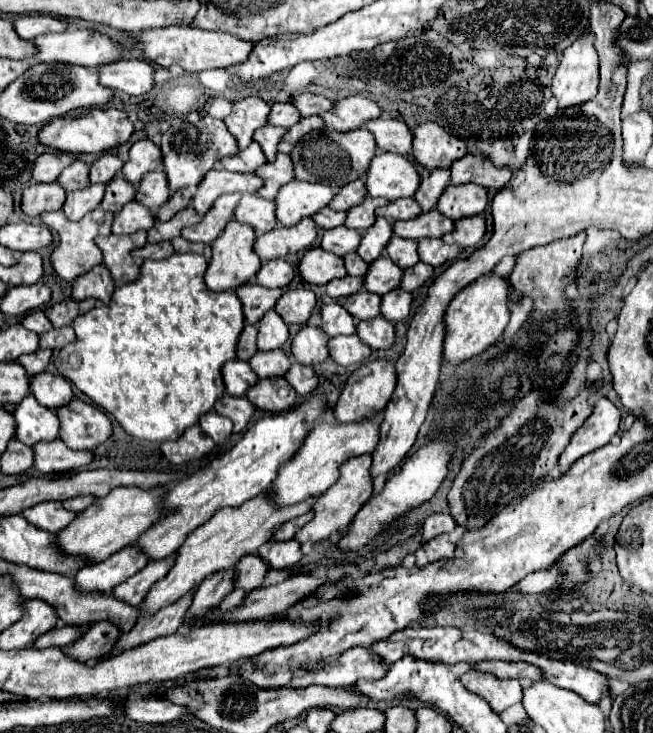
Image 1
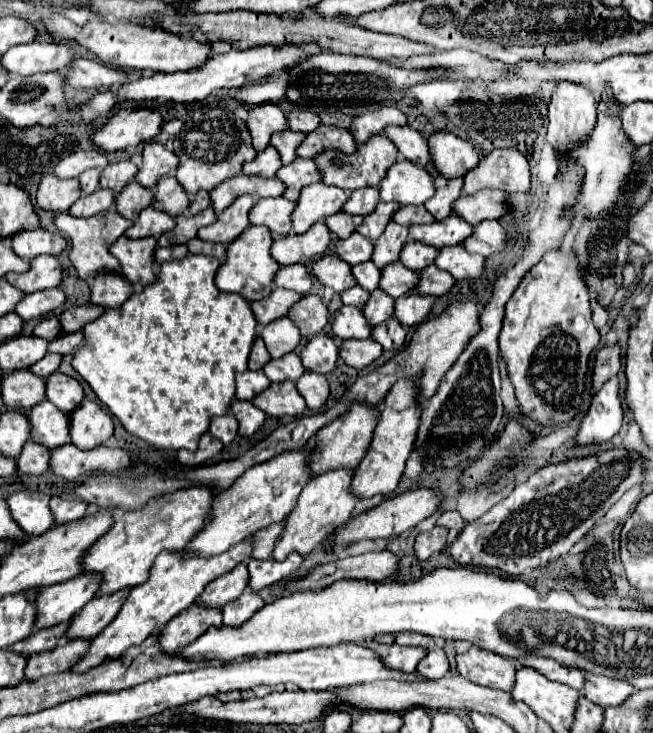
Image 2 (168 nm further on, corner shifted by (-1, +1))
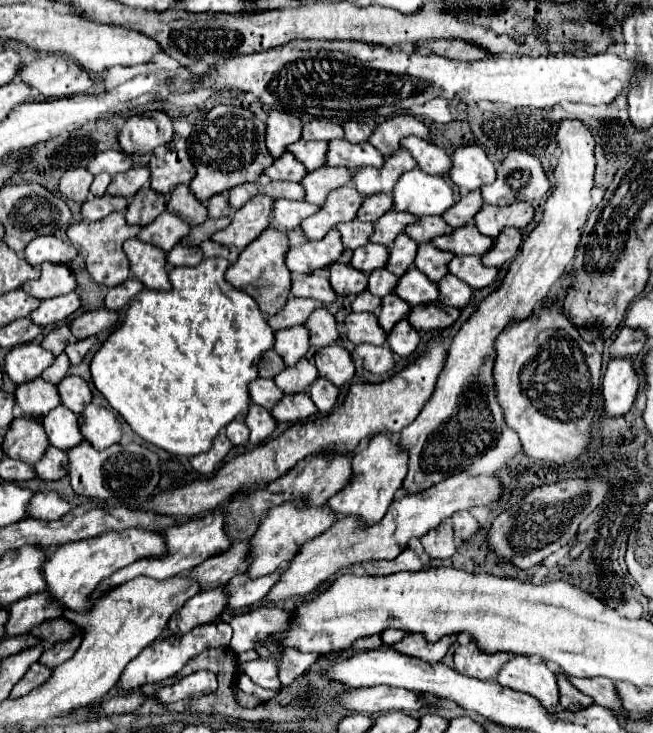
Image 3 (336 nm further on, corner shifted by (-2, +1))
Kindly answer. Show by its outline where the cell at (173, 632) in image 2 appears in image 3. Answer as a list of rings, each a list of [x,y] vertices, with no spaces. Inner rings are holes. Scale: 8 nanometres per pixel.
[[[225,622],[219,624],[203,624],[193,628],[187,634],[181,636],[167,636],[157,640],[155,644],[151,644],[151,648],[145,648],[135,660],[131,660],[131,664],[127,664],[127,668],[123,670],[117,688],[121,692],[135,692],[145,684],[155,684],[161,682],[165,678],[173,678],[185,664],[187,660],[191,660],[193,656],[197,656],[199,652],[207,650],[207,648],[227,648],[229,640],[231,640],[231,626]]]

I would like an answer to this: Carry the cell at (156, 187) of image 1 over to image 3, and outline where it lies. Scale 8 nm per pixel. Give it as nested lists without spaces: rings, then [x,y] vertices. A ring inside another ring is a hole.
[[[181,184],[179,188],[175,188],[167,198],[169,198],[167,212],[177,214],[179,218],[183,218],[189,224],[195,222],[195,226],[199,226],[199,224],[203,224],[209,218],[205,204],[201,200],[197,200],[193,196],[191,188],[185,186],[185,184]]]

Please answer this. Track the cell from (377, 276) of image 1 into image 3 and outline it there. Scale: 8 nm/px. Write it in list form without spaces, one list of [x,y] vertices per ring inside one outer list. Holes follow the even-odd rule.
[[[411,268],[405,276],[399,278],[395,294],[399,294],[411,306],[431,304],[431,302],[437,302],[439,288],[437,288],[435,282],[427,280],[427,276],[423,272],[419,272],[417,268]]]

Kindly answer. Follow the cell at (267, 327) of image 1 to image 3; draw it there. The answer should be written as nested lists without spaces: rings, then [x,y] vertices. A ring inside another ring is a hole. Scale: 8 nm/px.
[[[295,326],[279,330],[275,334],[275,350],[285,360],[287,366],[295,366],[309,350],[309,332],[305,326]]]

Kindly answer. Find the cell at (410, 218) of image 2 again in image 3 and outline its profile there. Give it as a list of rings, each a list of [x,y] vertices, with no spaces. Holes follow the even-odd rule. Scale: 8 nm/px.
[[[427,216],[417,220],[417,224],[407,226],[405,234],[409,238],[413,238],[417,244],[429,244],[433,238],[443,236],[443,234],[451,234],[453,228],[445,224],[445,220],[441,216]]]

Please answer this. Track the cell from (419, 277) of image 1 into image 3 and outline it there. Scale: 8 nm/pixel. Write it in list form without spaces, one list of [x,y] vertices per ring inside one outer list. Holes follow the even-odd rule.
[[[447,274],[439,282],[439,302],[453,306],[453,308],[465,308],[471,302],[471,286],[463,280],[459,280],[453,274]]]

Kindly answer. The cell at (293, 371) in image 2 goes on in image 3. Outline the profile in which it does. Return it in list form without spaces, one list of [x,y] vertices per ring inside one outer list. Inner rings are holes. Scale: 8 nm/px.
[[[301,358],[297,366],[285,368],[279,376],[275,376],[275,384],[283,390],[283,392],[305,392],[311,382],[315,382],[319,378],[317,368],[313,362],[309,362],[307,358]]]

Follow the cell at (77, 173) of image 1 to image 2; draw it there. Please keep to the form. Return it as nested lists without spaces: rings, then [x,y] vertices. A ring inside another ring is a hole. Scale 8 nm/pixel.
[[[90,168],[90,170],[82,172],[82,176],[78,176],[78,182],[80,182],[80,188],[84,194],[92,194],[98,186],[98,180],[100,180],[100,170],[94,170],[94,168]]]

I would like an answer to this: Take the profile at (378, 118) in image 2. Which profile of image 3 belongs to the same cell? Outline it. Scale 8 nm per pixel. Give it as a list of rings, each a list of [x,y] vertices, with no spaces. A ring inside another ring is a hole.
[[[405,114],[405,116],[391,116],[383,124],[379,124],[373,136],[369,138],[369,144],[375,144],[375,148],[387,158],[401,148],[401,140],[405,136],[419,136],[423,140],[431,140],[429,128],[421,120]]]

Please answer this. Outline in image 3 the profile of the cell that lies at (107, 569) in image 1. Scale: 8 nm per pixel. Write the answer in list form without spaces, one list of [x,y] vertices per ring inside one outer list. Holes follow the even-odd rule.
[[[39,592],[35,596],[27,596],[23,600],[17,600],[9,608],[9,620],[7,620],[7,638],[21,636],[31,632],[35,626],[39,626],[45,620],[63,616],[63,610],[57,604],[51,604],[47,600],[47,592]]]

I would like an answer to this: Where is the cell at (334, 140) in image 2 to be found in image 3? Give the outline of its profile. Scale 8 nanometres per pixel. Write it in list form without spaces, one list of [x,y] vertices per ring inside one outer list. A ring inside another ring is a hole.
[[[333,140],[333,142],[329,142],[327,164],[329,164],[329,166],[347,166],[347,168],[351,168],[351,170],[361,168],[361,166],[383,168],[385,158],[383,158],[383,154],[381,154],[377,148],[373,148],[369,142],[351,144],[351,142],[347,142],[347,140]]]

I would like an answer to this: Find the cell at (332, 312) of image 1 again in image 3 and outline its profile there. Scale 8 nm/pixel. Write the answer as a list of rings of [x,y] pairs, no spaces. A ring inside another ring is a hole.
[[[353,312],[353,314],[347,316],[343,326],[347,330],[347,338],[353,344],[377,344],[377,346],[383,346],[387,342],[387,332],[383,332],[383,328],[379,328],[379,322],[377,322],[375,314]]]

